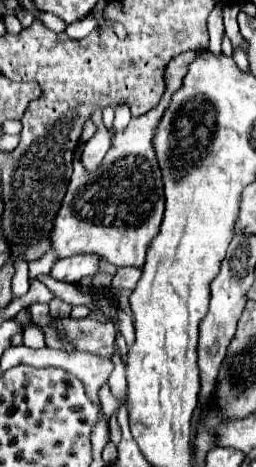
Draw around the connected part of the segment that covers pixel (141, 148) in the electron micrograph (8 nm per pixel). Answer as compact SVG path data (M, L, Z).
M190 50L170 60L164 74L168 88L154 110L144 116L132 118L126 130L110 128L112 148L106 152L96 172L84 172L80 158L74 160L74 174L68 184L68 192L50 230L50 246L58 254L58 258L94 252L98 256L104 256L114 266L144 264L148 244L156 238L164 214L162 174L152 148L152 136L156 124L164 114L164 108L170 102L172 92L180 88L182 78L194 58L196 52Z

